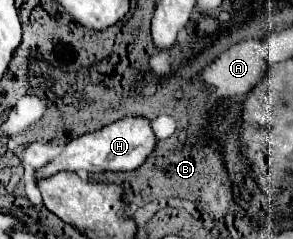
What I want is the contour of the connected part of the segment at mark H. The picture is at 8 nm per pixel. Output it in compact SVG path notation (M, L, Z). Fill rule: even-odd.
M123 118L117 120L97 132L85 134L81 138L69 140L63 148L63 152L59 156L55 156L49 164L45 164L43 168L39 168L35 172L35 182L49 178L61 170L69 170L69 172L79 172L79 170L87 170L87 172L105 172L105 170L135 170L139 168L145 158L149 156L149 152L155 148L155 134L151 130L151 122L145 118Z

